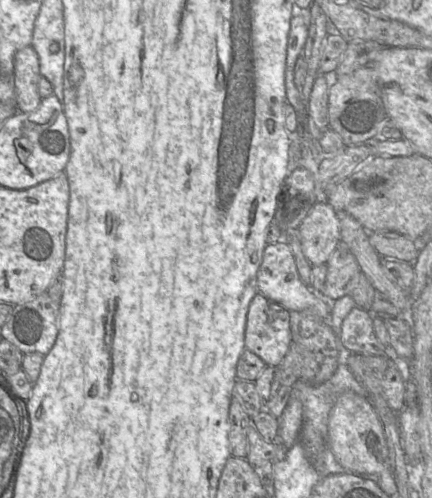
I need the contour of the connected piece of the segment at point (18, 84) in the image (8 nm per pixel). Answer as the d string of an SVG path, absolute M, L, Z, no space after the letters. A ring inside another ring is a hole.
M31 46L14 56L12 79L15 86L15 105L19 112L34 112L40 104L37 84L40 79L39 61Z

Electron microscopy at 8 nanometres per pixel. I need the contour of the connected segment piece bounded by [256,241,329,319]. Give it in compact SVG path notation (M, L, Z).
M284 241L266 244L258 267L256 282L258 293L280 304L288 311L310 312L322 319L329 318L328 306L316 297L316 292L320 291L313 290L301 281L291 249Z

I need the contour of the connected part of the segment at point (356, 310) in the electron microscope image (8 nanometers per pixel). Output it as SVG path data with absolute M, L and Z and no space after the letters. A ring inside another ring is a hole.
M355 306L344 318L338 338L342 347L362 355L393 355L389 346L380 343L373 330L373 313Z

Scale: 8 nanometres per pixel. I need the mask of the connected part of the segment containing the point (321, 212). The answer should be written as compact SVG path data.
M316 201L297 228L304 257L312 266L326 265L340 238L337 213L326 201Z

